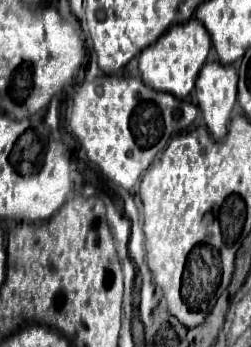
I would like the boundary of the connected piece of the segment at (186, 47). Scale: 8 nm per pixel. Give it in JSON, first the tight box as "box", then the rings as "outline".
{"box":[139,18,211,100],"outline":[[[195,18],[183,26],[171,26],[155,44],[151,44],[139,54],[139,76],[143,84],[151,86],[153,90],[167,92],[173,94],[175,98],[185,100],[195,88],[197,76],[207,60],[209,50],[211,38]]]}

